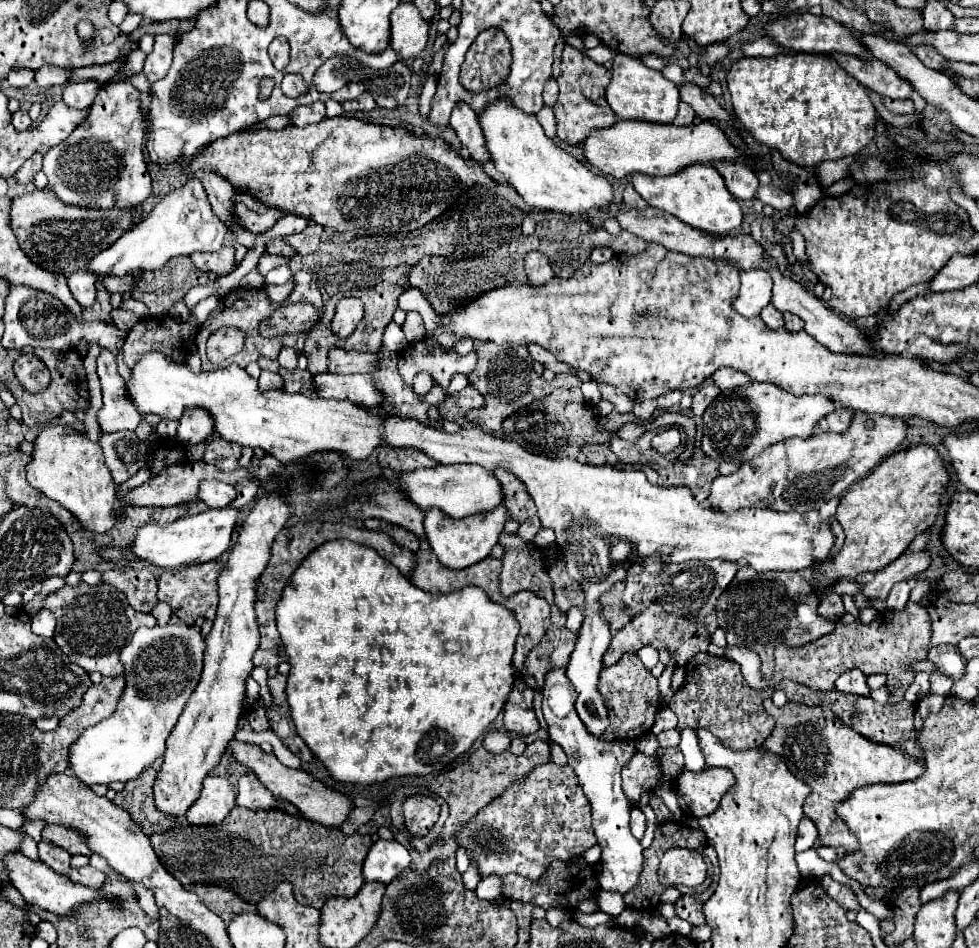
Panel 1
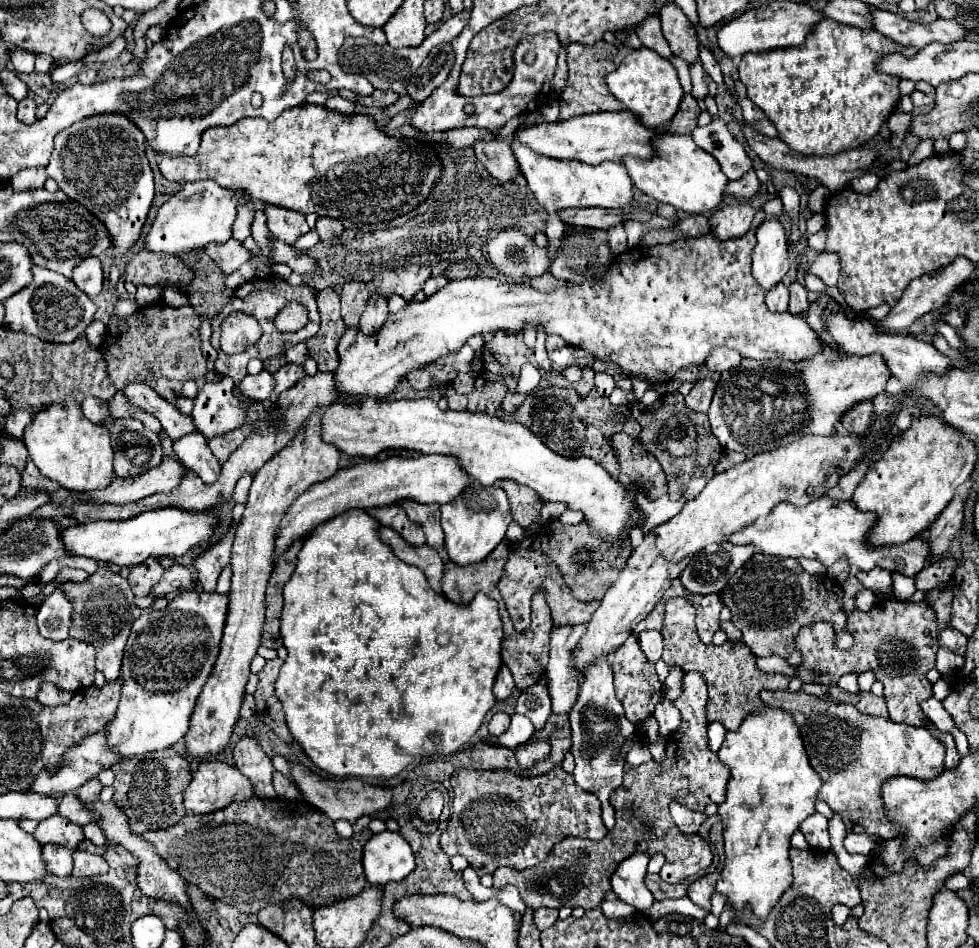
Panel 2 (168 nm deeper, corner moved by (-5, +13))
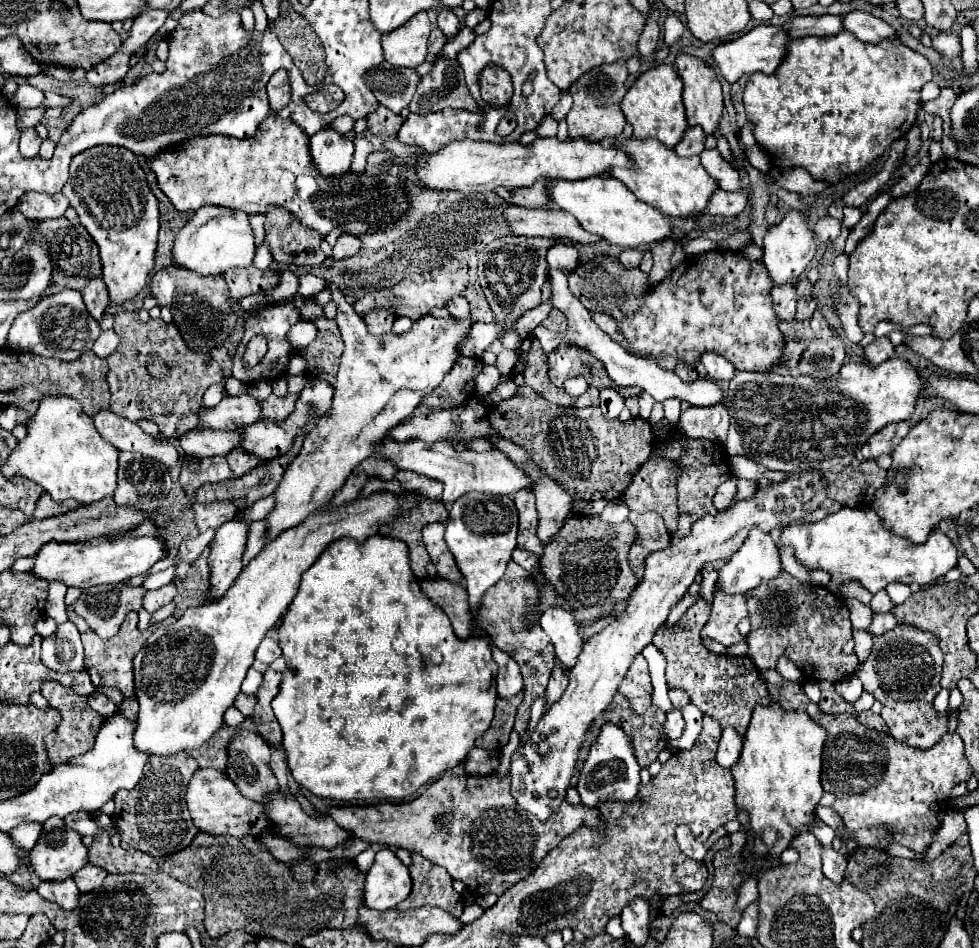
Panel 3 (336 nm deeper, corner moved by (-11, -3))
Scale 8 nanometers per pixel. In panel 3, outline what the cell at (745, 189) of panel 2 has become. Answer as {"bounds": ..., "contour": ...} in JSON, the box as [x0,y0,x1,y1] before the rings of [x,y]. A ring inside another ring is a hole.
{"bounds":[704,188,750,218],"contour":[[[742,188],[738,192],[718,190],[710,198],[704,214],[722,216],[722,218],[734,218],[734,216],[738,216],[748,206],[748,198],[750,198],[750,192],[746,188]]]}

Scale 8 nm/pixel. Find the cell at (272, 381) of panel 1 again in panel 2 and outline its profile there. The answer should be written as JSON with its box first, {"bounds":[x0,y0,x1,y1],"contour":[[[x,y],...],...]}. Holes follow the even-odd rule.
{"bounds":[236,370,274,400],"contour":[[[266,370],[256,376],[248,374],[242,378],[242,382],[236,384],[236,388],[242,392],[242,396],[248,396],[248,400],[268,400],[274,390],[274,378]]]}

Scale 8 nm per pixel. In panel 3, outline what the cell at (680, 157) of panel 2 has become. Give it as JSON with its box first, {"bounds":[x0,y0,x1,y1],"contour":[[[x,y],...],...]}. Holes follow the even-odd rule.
{"bounds":[610,140,718,218],"contour":[[[626,140],[620,146],[624,152],[630,154],[634,160],[634,168],[624,170],[624,168],[614,168],[610,174],[624,182],[638,200],[644,200],[648,206],[660,210],[664,216],[670,218],[698,218],[704,214],[706,204],[710,202],[712,194],[718,190],[718,182],[704,170],[700,164],[698,156],[690,158],[680,158],[676,152],[658,140]]]}

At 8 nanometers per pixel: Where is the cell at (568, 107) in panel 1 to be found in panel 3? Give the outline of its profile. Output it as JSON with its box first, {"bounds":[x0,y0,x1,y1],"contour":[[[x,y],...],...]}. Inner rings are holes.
{"bounds":[566,60,628,140],"contour":[[[616,60],[612,64],[592,68],[570,86],[568,92],[574,98],[574,106],[566,116],[570,138],[582,136],[586,140],[606,140],[618,136],[624,130],[626,118],[620,110],[620,102],[626,94],[626,78],[628,78],[628,70],[624,60]]]}

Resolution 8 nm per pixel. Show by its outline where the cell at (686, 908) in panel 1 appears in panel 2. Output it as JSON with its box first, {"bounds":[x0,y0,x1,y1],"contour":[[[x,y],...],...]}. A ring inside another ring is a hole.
{"bounds":[688,875,714,908],"contour":[[[710,875],[704,876],[688,888],[688,898],[696,902],[700,908],[710,908],[710,896],[714,892],[714,880]]]}

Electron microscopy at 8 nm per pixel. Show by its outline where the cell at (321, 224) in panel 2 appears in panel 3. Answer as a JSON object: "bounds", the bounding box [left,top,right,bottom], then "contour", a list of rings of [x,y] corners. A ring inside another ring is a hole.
{"bounds":[332,234,362,260],"contour":[[[342,234],[342,236],[336,240],[336,246],[332,248],[332,258],[340,260],[340,258],[354,256],[360,248],[362,248],[360,238],[356,238],[356,236],[352,236],[352,234]]]}

